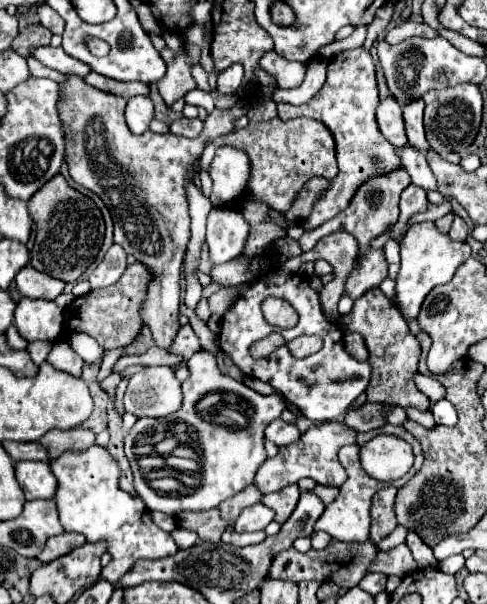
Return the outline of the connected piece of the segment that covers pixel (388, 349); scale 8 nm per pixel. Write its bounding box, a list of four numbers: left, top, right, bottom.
[341,289,429,411]

